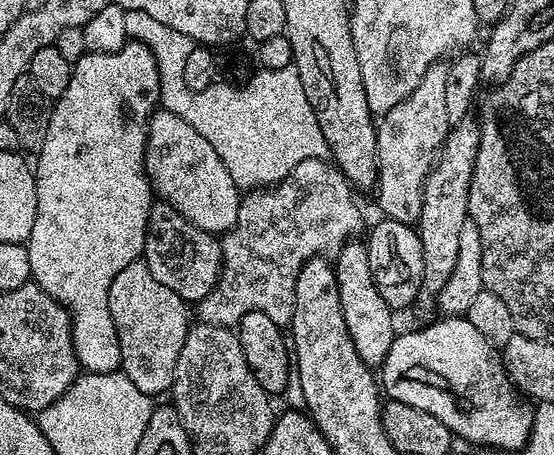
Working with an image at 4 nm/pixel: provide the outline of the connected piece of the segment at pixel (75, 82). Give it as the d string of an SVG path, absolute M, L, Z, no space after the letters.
M129 42L121 46L116 52L89 52L85 51L81 60L72 64L70 82L65 92L54 100L52 104L52 117L46 130L46 142L42 142L40 151L34 156L34 171L36 173L36 193L38 194L38 210L34 218L34 230L30 230L30 238L26 241L30 254L30 270L32 280L46 294L53 296L57 302L66 309L72 318L72 341L77 356L112 356L119 357L118 330L114 326L114 318L110 314L110 282L126 270L134 261L144 255L144 239L148 229L148 215L154 203L152 185L144 174L144 148L148 145L148 121L152 119L152 113L157 111L160 99L160 87L158 86L158 68L154 62L154 56L145 44Z

